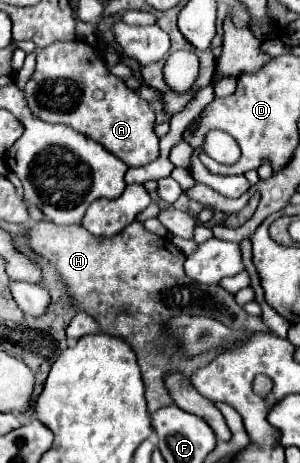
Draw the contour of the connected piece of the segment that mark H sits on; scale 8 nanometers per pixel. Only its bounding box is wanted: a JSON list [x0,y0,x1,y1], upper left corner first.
[26,219,268,411]

